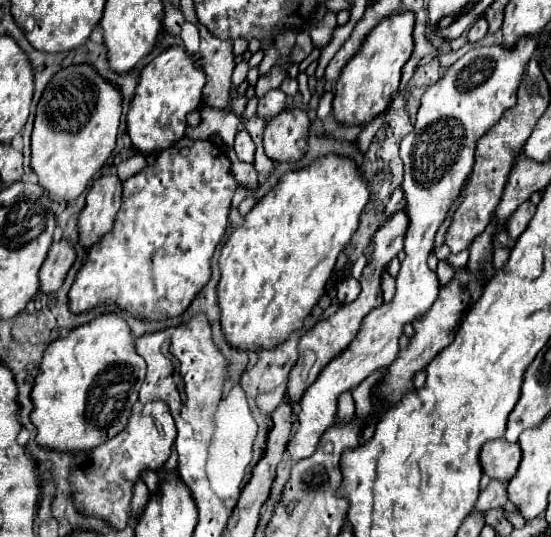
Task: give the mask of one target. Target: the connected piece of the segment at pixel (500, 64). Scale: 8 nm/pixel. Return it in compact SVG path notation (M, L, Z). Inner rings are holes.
M534 37L520 39L516 47L474 47L466 55L462 55L450 67L450 71L424 93L416 127L402 139L400 145L400 157L404 161L402 191L406 195L410 227L404 239L406 259L402 261L400 273L396 277L394 299L390 303L382 303L364 317L360 333L348 345L348 349L340 353L340 357L332 359L322 369L318 379L304 391L300 399L296 431L286 445L290 461L300 461L316 451L320 437L334 423L338 397L344 391L358 387L378 367L388 367L398 355L398 339L402 337L404 325L414 323L434 305L440 283L436 273L426 265L434 235L474 167L474 151L478 139L494 123L498 123L510 107L516 105L516 93L534 49Z

